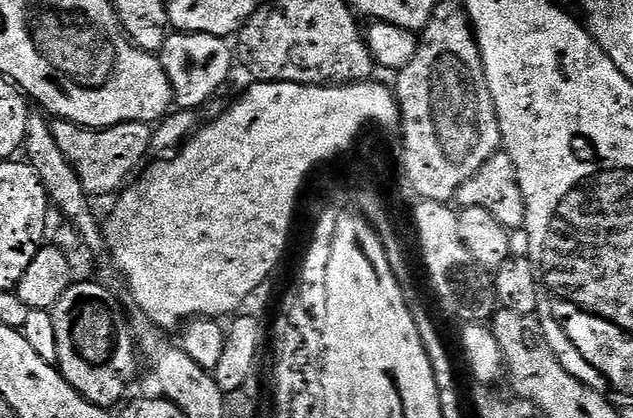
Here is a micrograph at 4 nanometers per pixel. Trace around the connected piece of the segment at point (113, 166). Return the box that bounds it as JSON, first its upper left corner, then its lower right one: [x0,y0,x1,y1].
[51,119,153,198]

